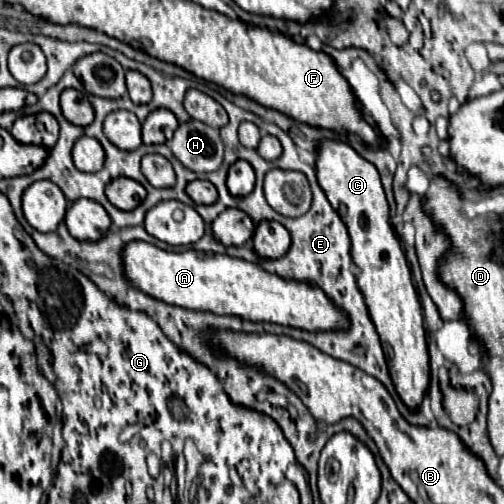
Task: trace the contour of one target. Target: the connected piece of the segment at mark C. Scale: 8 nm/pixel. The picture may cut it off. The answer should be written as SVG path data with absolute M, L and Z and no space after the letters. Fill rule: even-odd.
M325 140L317 152L317 180L333 210L341 216L351 238L351 258L359 268L357 286L377 328L397 394L409 408L417 408L429 388L429 354L423 308L413 284L405 250L393 230L389 202L377 168L343 142Z

